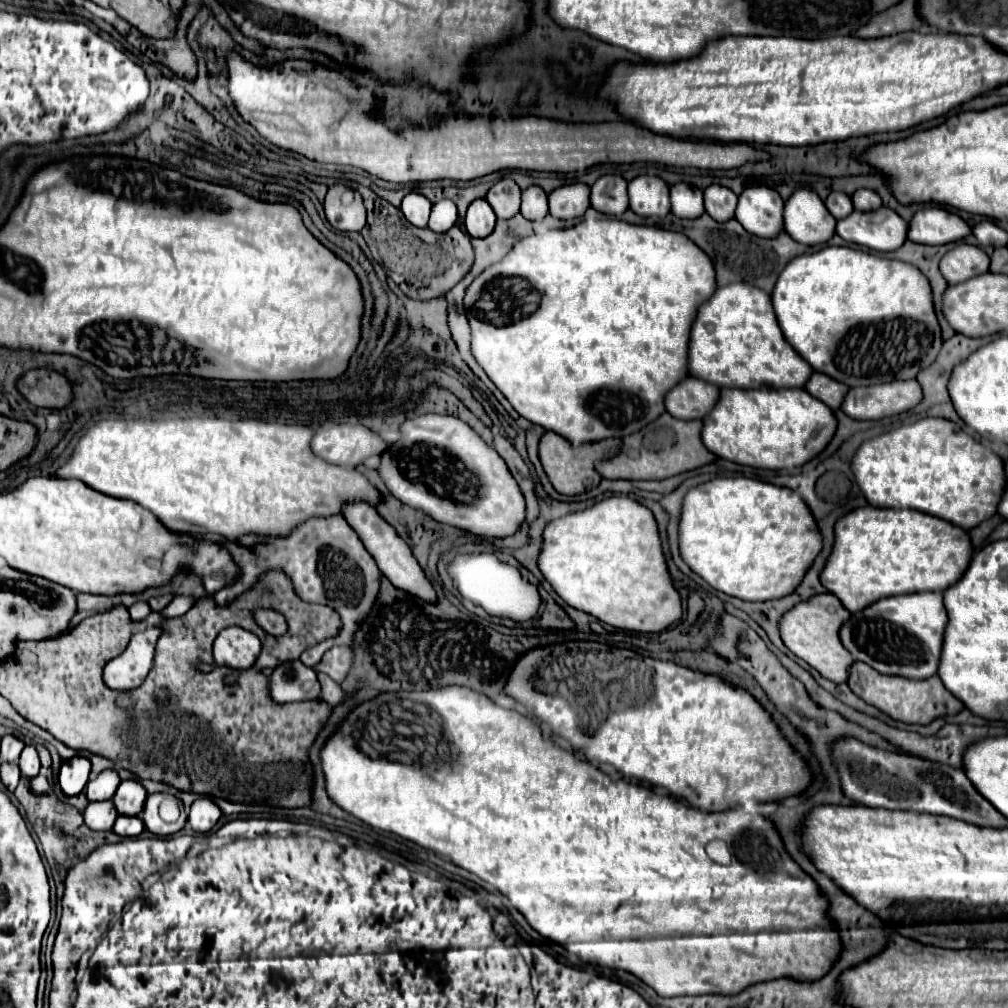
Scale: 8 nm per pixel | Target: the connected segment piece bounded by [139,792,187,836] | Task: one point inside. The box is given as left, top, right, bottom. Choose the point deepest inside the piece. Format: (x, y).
(153, 823)

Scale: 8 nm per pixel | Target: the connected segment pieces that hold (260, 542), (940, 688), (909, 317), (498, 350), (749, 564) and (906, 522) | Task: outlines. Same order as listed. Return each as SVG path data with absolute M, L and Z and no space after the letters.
M343 516L311 518L305 524L301 524L297 530L293 530L287 538L265 538L259 534L247 534L235 542L229 542L227 548L231 550L237 564L243 568L243 574L239 576L235 586L221 590L219 606L227 606L231 604L231 600L239 598L239 594L249 592L267 572L281 570L283 574L289 576L295 594L303 602L335 606L335 610L341 614L343 622L341 634L331 640L323 640L321 644L301 654L301 662L307 666L313 666L315 660L321 660L321 656L333 646L351 648L355 628L359 628L359 624L367 620L369 612L377 602L381 570L377 568L373 556L365 550L363 542L359 540L355 530L347 524Z
M855 662L851 666L847 684L867 704L877 706L881 712L889 714L893 720L899 720L899 722L905 722L905 724L927 726L935 718L953 716L953 714L959 714L965 708L959 698L955 698L951 692L947 692L947 688L939 680L939 676L931 676L925 682L923 680L909 680L909 678L903 678L903 676L885 676L885 674L875 672L871 666L867 666L863 662Z
M827 246L791 260L781 272L771 298L779 326L789 344L815 372L823 372L851 388L915 378L923 368L935 362L943 346L931 284L907 262L879 258L863 250Z
M599 218L589 222L579 222L565 230L541 230L527 238L521 238L509 256L501 262L489 266L467 290L465 308L471 324L473 340L471 350L477 362L483 366L487 376L505 394L511 406L529 422L553 430L573 444L599 442L605 438L625 438L639 432L665 412L665 394L685 380L687 374L687 332L691 332L691 320L695 320L695 308L715 292L715 268L711 258L681 232L671 232L653 226L635 226L617 218Z
M717 478L711 482L705 482L693 490L687 492L685 500L683 500L683 512L681 512L681 526L679 526L679 536L681 536L681 554L685 558L685 562L699 574L703 576L713 588L741 598L741 600L773 600L779 596L787 596L787 592L795 592L795 584L799 584L799 580L803 580L803 576L807 574L807 570L813 566L817 554L823 548L823 536L819 532L819 526L815 522L815 518L811 516L811 510L807 508L807 504L803 504L801 496L795 490L789 488L781 488L781 486L773 486L767 482L759 482L759 480L751 480L751 478Z
M857 508L843 516L835 526L835 548L821 574L823 586L833 592L849 612L859 612L867 604L883 596L913 594L913 592L945 592L963 576L973 556L969 534L941 518L919 510L891 510L891 508Z

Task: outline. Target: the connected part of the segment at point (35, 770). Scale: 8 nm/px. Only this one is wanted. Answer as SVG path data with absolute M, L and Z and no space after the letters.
M25 746L25 748L23 748L21 760L19 760L19 768L21 768L21 772L23 772L25 776L29 776L29 778L39 774L39 768L41 768L41 764L39 764L39 754L37 754L37 750L35 750L33 746Z

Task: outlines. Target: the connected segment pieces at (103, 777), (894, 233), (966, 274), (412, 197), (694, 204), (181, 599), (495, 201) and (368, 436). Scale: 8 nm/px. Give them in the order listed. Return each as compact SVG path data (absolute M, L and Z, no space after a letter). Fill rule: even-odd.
M103 770L95 780L89 780L89 784L85 786L87 798L93 800L111 800L117 786L119 786L121 778L115 770Z
M891 208L853 212L849 218L837 222L837 234L847 242L877 252L891 252L901 248L907 240L907 222Z
M959 244L957 248L949 250L941 260L941 274L949 284L961 284L973 276L981 276L989 270L989 256L969 244ZM975 264L975 274L973 274Z
M411 192L411 194L407 194L407 196L403 198L401 212L405 214L405 218L407 218L413 226L425 228L425 226L427 226L427 220L429 220L429 212L431 212L431 202L429 202L423 194Z
M679 182L671 186L671 212L677 218L695 218L705 212L703 192L695 186Z
M177 596L163 610L159 610L159 614L163 618L175 618L175 616L185 614L191 606L193 606L193 598L189 598L189 596Z
M503 178L495 186L491 186L491 190L487 192L487 202L495 210L497 218L505 218L507 220L507 218L519 214L521 188L513 180Z
M337 424L319 430L313 436L311 448L319 458L331 464L355 468L369 456L381 456L389 444L361 424Z

